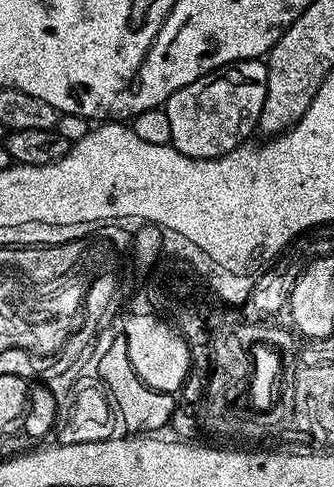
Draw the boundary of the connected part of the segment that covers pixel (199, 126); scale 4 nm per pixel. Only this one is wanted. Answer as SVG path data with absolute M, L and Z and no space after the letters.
M247 58L241 62L232 62L229 66L218 68L198 80L194 84L186 84L186 88L178 88L169 96L162 109L170 116L171 146L191 158L220 158L229 154L234 148L245 145L257 129L258 123L265 113L266 92L268 91L268 63L260 58Z

